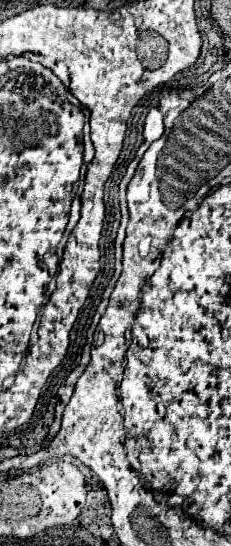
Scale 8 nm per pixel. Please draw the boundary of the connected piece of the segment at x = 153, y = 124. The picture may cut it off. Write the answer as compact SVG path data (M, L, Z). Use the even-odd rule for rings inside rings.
M158 107L150 109L148 117L146 117L146 127L144 127L144 145L148 147L152 141L160 139L164 135L164 123L162 123L162 113L158 111Z

